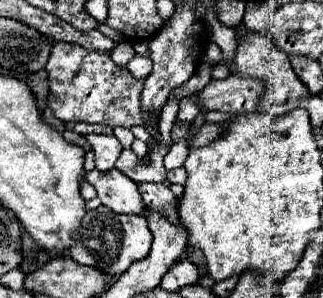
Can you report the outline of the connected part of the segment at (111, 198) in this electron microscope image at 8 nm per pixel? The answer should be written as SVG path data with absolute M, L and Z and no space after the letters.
M93 169L87 173L85 181L89 181L97 197L105 207L109 207L115 213L127 213L127 215L141 215L145 209L145 203L139 195L137 183L133 183L127 175L123 175L117 169L109 169L105 173Z

